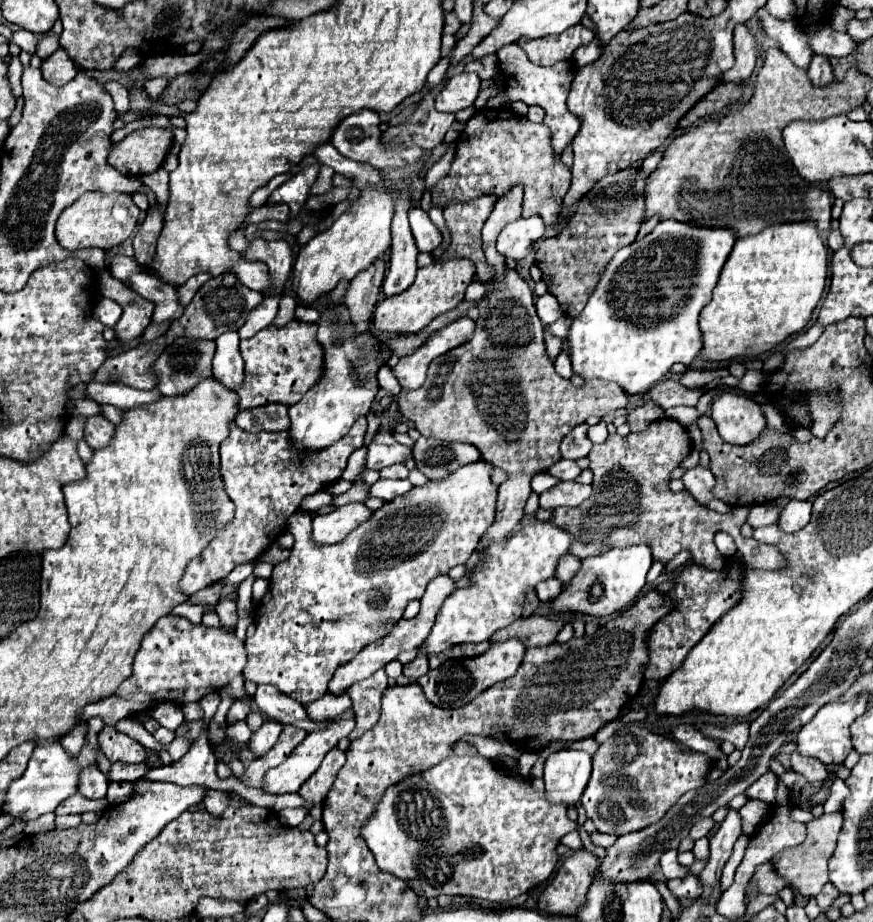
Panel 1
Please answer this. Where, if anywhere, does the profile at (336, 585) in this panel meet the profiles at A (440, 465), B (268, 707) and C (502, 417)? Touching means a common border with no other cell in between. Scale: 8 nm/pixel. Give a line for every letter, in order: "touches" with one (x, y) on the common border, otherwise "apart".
A: touches (455, 470)
B: touches (283, 692)
C: touches (486, 529)

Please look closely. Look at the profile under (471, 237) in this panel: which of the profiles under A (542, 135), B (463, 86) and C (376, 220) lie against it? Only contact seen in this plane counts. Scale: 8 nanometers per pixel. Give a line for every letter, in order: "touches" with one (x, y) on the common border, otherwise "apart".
A: touches (472, 199)
B: apart
C: apart

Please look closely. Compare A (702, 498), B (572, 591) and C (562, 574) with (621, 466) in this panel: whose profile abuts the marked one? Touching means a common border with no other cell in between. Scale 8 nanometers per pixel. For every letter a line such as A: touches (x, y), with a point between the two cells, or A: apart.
A: touches (705, 507)
B: touches (623, 547)
C: touches (574, 555)

